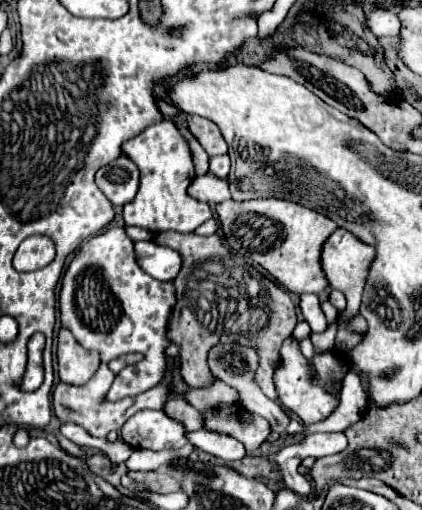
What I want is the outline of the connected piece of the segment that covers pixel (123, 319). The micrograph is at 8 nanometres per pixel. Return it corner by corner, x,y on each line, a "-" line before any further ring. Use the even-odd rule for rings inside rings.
112,227
90,237
76,251
60,291
62,327
70,329
78,341
80,337
94,339
94,349
102,353
102,359
104,349
134,349
144,355
144,361
130,365
116,375
106,393
108,401
144,393
160,383
164,373
164,349
168,347
168,315
176,303
172,283
162,283
144,273
136,263
132,245
124,227

